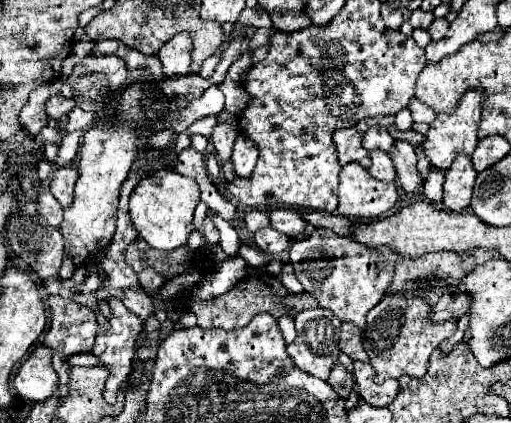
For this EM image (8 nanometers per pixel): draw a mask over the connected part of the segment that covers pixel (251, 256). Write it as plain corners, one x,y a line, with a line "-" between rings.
240,245
238,255
242,255
248,261
248,265
252,265
252,267
266,267
268,265
268,255
264,251
258,251
256,247

